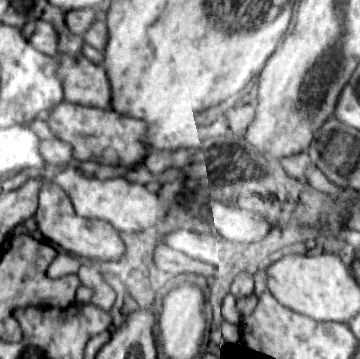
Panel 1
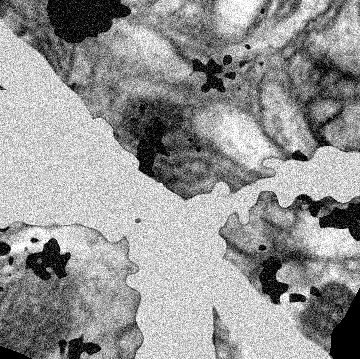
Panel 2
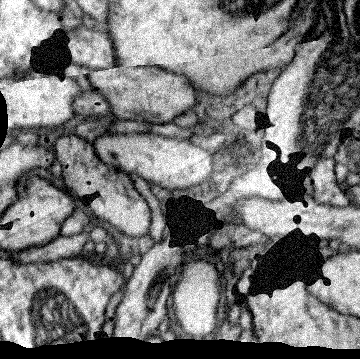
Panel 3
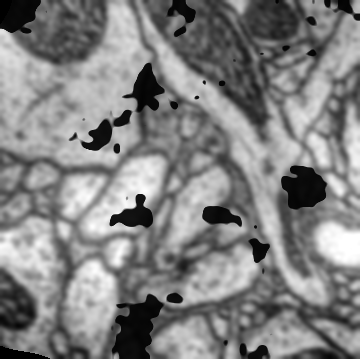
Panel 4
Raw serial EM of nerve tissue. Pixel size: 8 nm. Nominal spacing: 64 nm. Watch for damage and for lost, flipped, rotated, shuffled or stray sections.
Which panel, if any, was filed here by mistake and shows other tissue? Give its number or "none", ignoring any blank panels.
none

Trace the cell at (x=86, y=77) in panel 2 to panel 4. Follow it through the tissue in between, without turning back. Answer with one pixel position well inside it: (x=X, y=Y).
(x=289, y=79)

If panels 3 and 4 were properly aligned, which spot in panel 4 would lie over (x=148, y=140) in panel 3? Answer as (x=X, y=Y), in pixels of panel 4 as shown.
(x=170, y=220)

